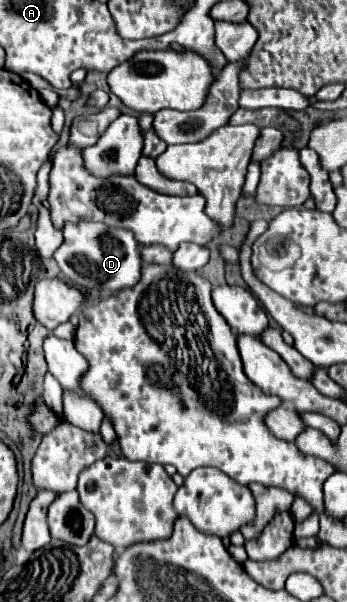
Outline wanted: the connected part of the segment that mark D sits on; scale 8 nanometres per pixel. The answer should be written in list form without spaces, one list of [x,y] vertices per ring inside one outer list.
[[[91,220],[65,222],[63,244],[55,252],[55,260],[63,276],[69,278],[73,284],[83,286],[87,290],[109,290],[109,292],[117,292],[137,284],[143,264],[139,252],[135,250],[133,232],[123,228],[109,228],[107,224]]]

